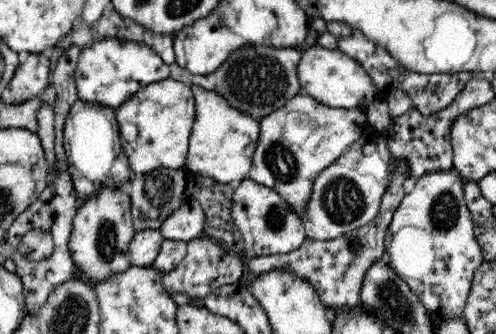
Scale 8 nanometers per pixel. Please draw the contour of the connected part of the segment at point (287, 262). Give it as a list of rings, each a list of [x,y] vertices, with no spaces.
[[[399,165],[392,175],[390,183],[385,188],[385,194],[381,198],[379,212],[374,216],[369,224],[363,224],[349,233],[339,236],[337,239],[314,240],[306,236],[306,240],[292,252],[283,256],[263,256],[256,257],[252,260],[244,259],[245,266],[255,275],[275,269],[283,268],[295,271],[295,275],[309,279],[309,283],[314,286],[322,304],[326,307],[326,311],[334,318],[345,308],[355,308],[360,304],[360,290],[364,282],[367,270],[381,261],[381,256],[385,251],[384,239],[387,233],[387,226],[393,218],[393,212],[397,210],[397,206],[405,192],[403,191],[403,180],[405,180],[405,165]]]

